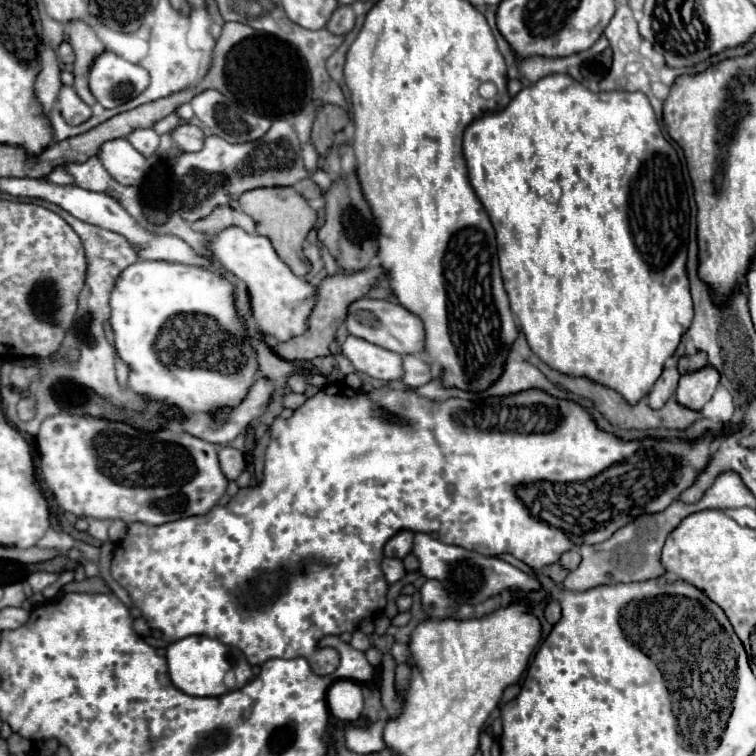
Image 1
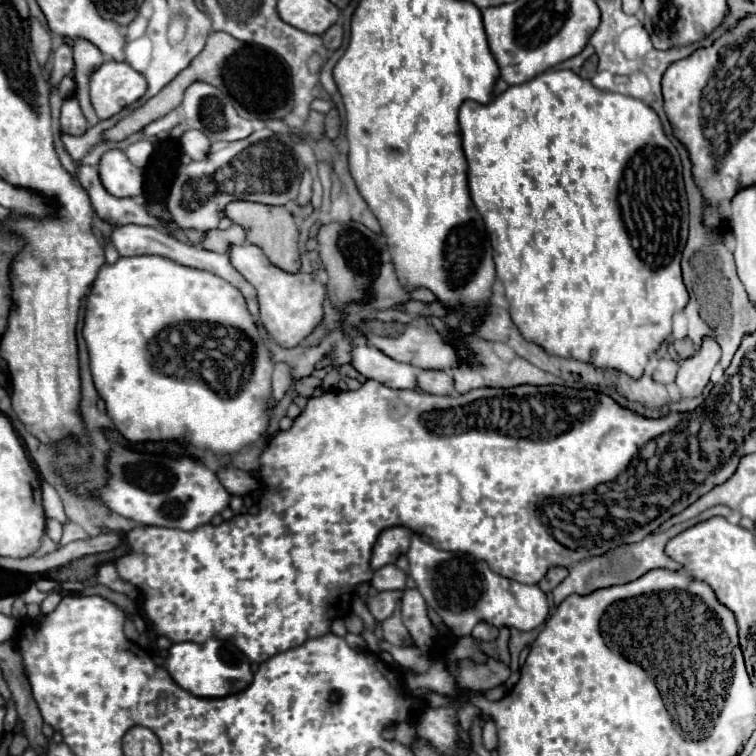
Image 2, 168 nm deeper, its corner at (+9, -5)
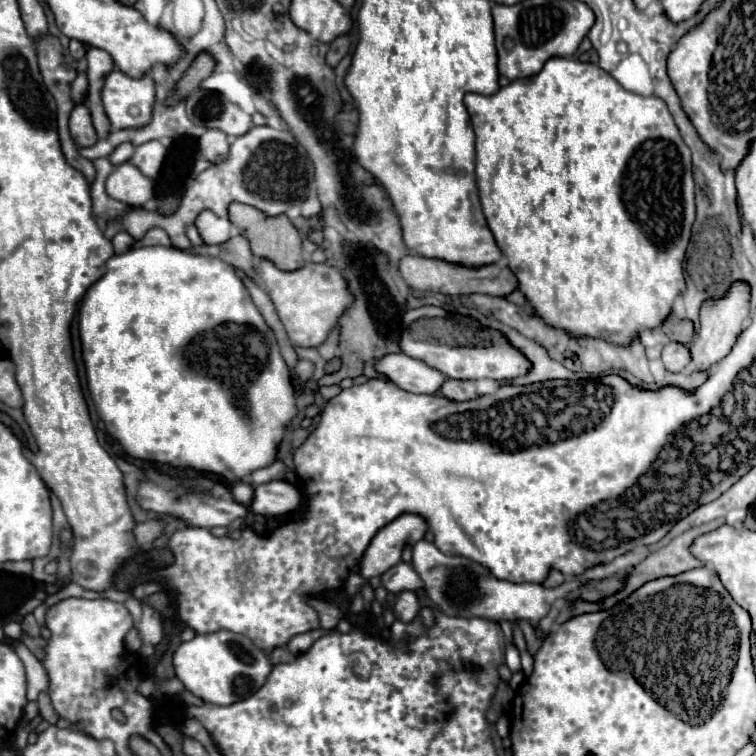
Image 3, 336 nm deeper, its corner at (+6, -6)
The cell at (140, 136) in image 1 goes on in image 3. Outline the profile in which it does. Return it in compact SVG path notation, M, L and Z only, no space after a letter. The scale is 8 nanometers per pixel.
M148 141L148 143L136 147L130 163L136 165L144 175L154 179L164 161L164 153L166 153L166 147L160 141Z

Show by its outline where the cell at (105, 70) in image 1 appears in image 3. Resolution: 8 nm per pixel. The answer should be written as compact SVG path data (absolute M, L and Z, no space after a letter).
M120 69L108 73L102 87L102 105L112 129L140 127L150 121L154 81L150 75L134 79Z

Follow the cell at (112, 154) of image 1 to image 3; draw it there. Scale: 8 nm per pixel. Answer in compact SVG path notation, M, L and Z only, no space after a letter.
M128 161L116 165L110 177L106 179L106 193L112 199L132 207L142 207L148 199L152 199L152 189L152 179L142 175L142 171Z

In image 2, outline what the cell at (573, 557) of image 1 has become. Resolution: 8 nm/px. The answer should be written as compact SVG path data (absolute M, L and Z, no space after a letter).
M561 566L551 568L551 570L545 574L545 578L539 582L539 588L541 588L543 592L551 592L567 574L569 574L567 568L561 568Z

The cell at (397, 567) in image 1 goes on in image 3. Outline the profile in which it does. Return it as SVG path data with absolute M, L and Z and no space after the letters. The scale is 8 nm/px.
M400 561L396 567L390 567L380 579L382 579L382 587L394 595L402 591L416 591L422 587L416 571L404 561Z

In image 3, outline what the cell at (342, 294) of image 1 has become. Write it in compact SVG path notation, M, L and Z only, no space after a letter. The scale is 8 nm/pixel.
M406 255L400 261L400 277L410 289L416 291L428 291L428 293L442 293L442 295L472 295L472 293L482 293L482 295L508 295L516 289L516 277L506 265L494 263L478 269L468 269L460 265L452 265L446 261L438 259L424 259L418 255Z

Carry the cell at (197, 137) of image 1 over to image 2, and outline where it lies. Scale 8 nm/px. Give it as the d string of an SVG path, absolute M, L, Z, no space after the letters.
M189 130L181 136L181 144L183 144L183 152L191 158L191 160L201 160L205 158L205 154L209 152L209 138L205 138L205 134L201 134L199 130Z

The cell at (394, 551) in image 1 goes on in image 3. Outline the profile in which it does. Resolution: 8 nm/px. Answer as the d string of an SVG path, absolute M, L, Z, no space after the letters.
M404 513L386 527L382 527L360 561L360 575L364 579L372 579L386 573L400 561L402 549L406 545L418 543L424 537L426 529L426 521L410 513Z

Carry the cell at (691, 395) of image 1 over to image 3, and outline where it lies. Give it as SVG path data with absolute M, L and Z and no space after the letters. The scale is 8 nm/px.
M736 283L736 287L732 287L732 291L728 291L728 295L724 299L716 299L712 303L704 303L702 311L700 311L700 331L690 347L692 353L692 365L696 371L706 371L710 369L714 363L718 363L720 359L724 359L732 345L736 343L738 333L742 331L750 307L748 307L748 299L750 299L750 291L746 283Z

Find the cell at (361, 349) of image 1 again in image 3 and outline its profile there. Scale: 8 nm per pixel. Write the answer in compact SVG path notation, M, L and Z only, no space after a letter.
M390 353L382 359L374 361L378 373L386 375L394 385L410 393L436 393L440 383L444 383L444 375L440 371L412 359L404 353Z

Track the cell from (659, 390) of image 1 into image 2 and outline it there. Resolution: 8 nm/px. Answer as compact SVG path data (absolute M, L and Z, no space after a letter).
M661 358L657 370L653 372L653 378L655 378L657 382L661 382L661 384L669 384L669 382L675 380L677 370L679 370L679 364L677 364L675 360L671 360L671 358Z

